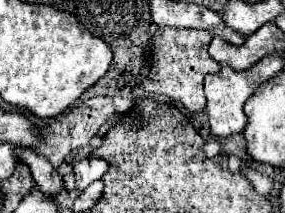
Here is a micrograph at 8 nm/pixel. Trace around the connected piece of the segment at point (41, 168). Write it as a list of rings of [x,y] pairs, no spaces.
[[[17,148],[17,150],[19,150],[19,158],[31,168],[37,188],[45,196],[57,196],[63,190],[63,178],[57,174],[57,170],[43,156],[37,156],[27,148]]]

